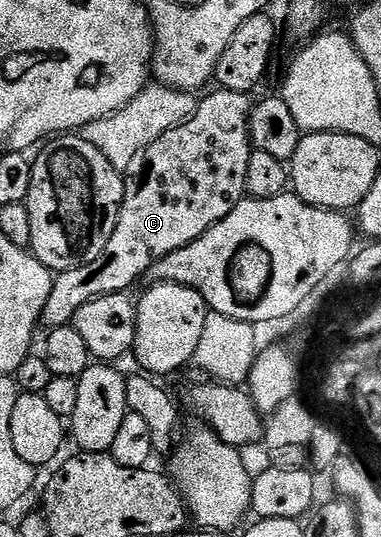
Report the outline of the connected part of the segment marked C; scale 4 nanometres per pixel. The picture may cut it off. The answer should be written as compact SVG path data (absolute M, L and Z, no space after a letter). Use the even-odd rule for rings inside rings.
M214 89L207 99L199 102L196 113L184 125L172 129L160 141L148 145L136 161L132 161L132 169L125 176L126 192L122 198L122 208L118 214L118 224L104 245L104 253L96 257L88 265L78 271L63 271L55 278L52 293L48 295L48 305L44 305L42 323L47 328L64 327L73 324L76 309L88 305L88 301L99 299L105 295L120 295L129 292L130 286L138 278L149 276L154 263L168 253L176 253L176 249L184 249L192 241L196 241L208 229L212 229L246 195L246 178L248 177L248 157L252 150L250 141L250 113L252 99L250 95Z

